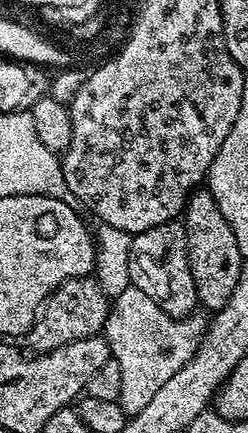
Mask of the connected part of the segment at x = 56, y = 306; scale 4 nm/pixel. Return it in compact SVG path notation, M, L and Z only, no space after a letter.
M78 276L66 280L60 288L48 296L35 317L35 324L27 331L26 347L32 353L57 350L61 346L69 346L69 342L81 342L81 338L89 338L102 333L107 321L109 298L101 290L101 286L91 276Z

